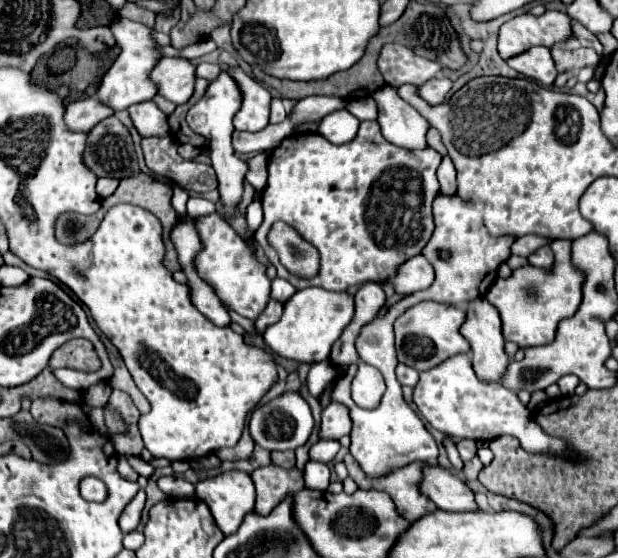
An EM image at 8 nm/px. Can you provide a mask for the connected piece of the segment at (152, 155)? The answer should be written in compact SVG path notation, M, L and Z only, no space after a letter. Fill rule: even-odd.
M172 136L164 138L144 138L142 150L146 166L162 178L174 180L184 190L192 192L210 192L218 188L216 172L210 164L200 164L192 160L184 160L176 152L178 142Z

